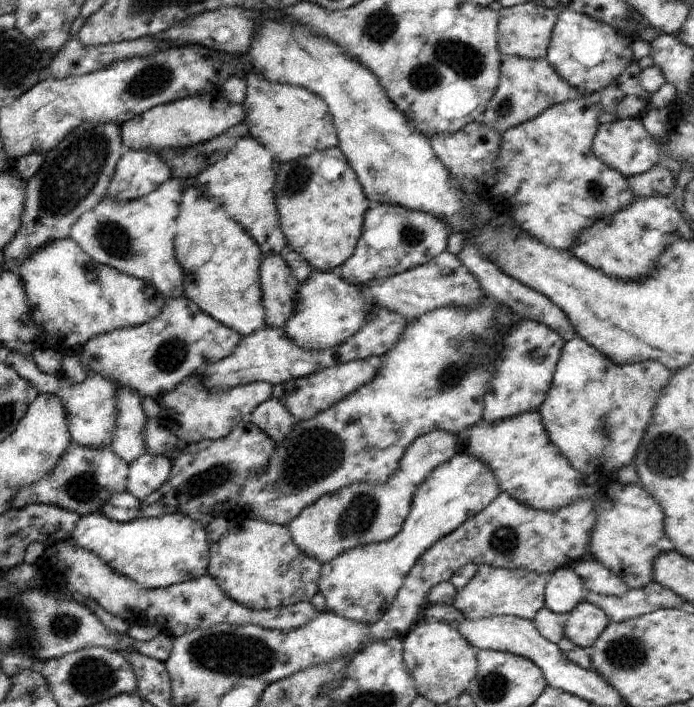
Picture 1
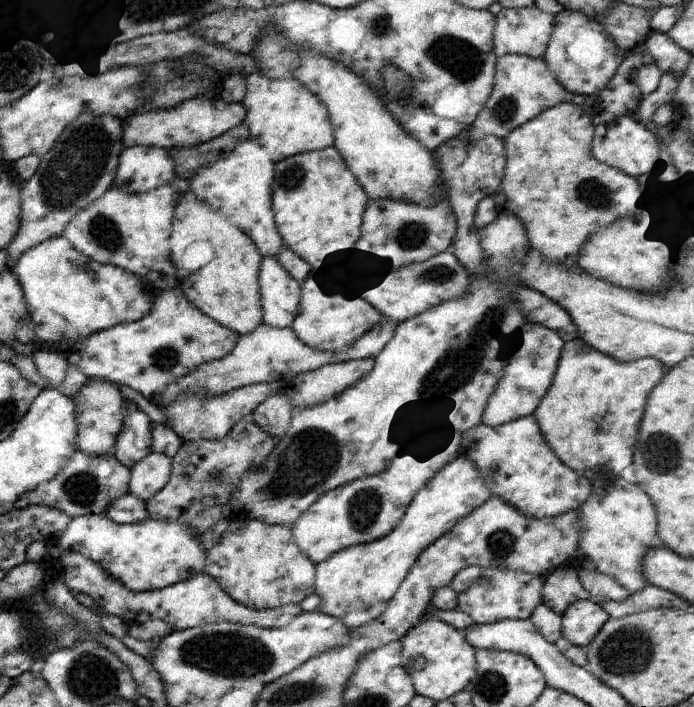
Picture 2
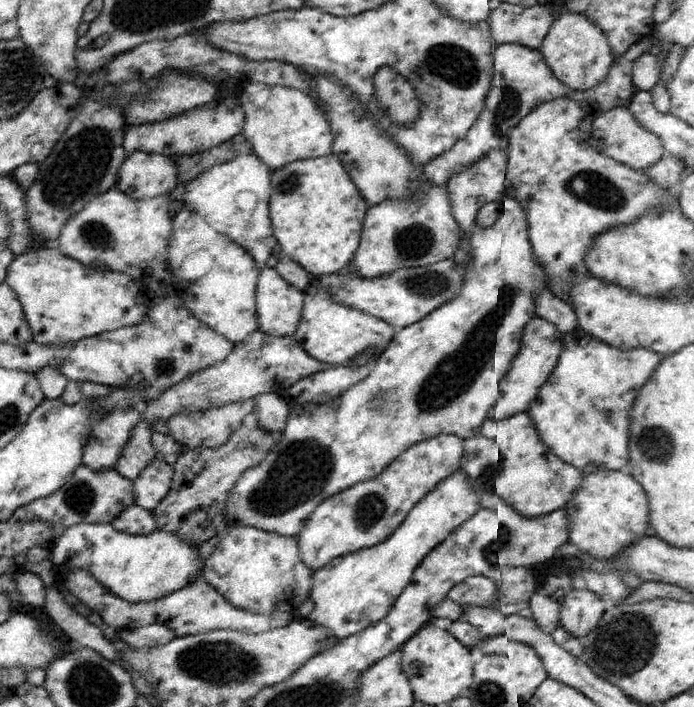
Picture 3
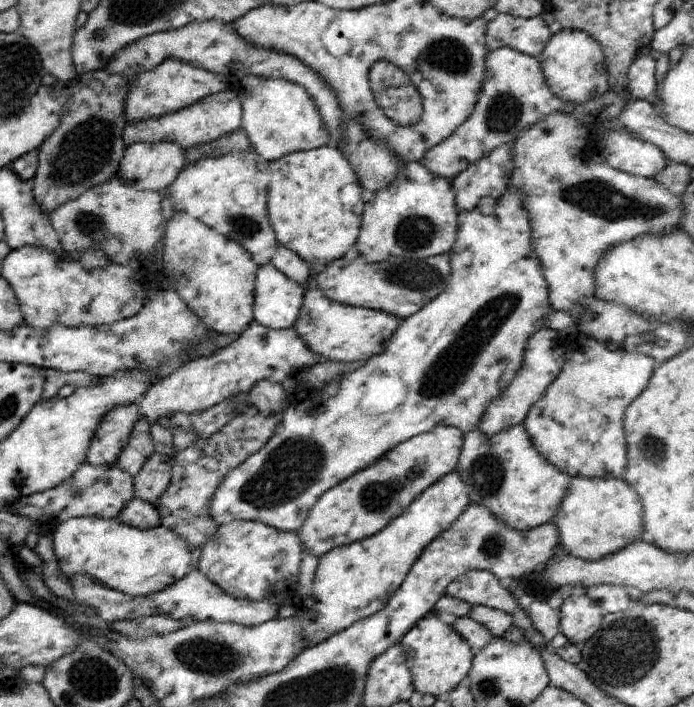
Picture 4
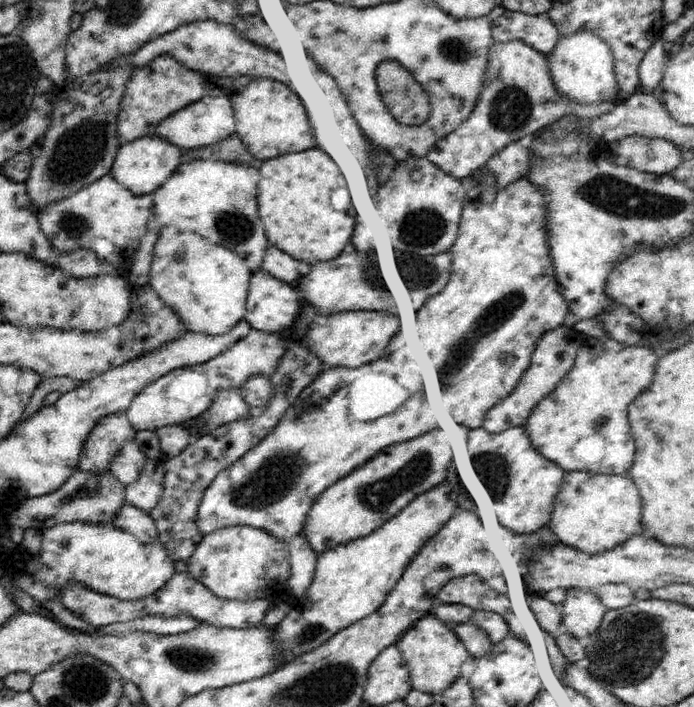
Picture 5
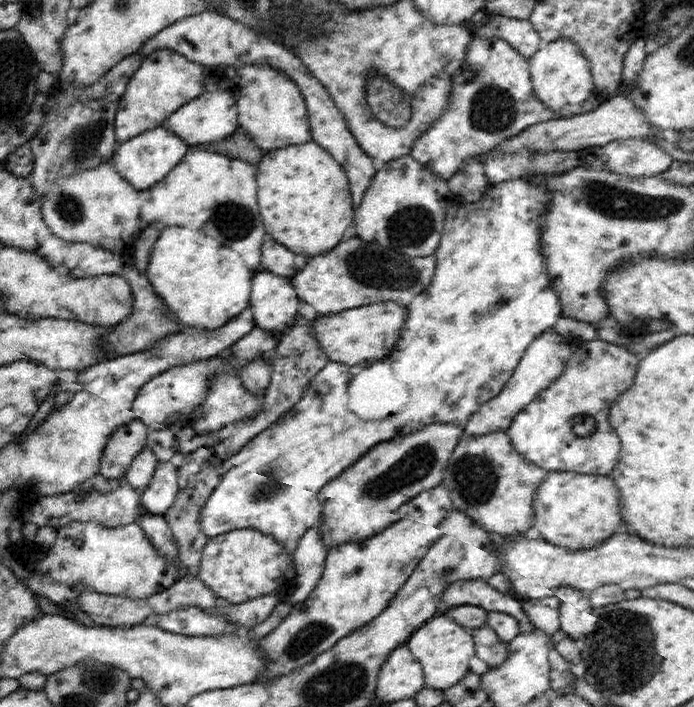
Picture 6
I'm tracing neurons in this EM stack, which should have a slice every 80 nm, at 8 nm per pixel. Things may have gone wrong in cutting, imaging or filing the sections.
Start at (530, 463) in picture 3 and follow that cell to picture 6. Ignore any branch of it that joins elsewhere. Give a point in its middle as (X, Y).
(487, 480)

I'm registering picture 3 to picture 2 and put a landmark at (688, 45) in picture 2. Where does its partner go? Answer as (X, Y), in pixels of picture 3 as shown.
(688, 37)

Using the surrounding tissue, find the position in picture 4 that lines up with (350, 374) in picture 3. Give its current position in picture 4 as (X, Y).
(350, 366)

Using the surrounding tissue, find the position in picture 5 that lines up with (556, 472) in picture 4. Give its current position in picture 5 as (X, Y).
(563, 469)

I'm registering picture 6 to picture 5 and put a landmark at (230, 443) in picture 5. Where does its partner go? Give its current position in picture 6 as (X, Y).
(232, 438)

